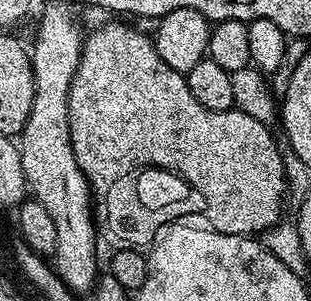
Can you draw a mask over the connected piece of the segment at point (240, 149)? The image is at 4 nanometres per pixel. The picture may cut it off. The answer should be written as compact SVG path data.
M102 25L94 34L87 36L82 42L82 58L78 64L76 75L70 84L70 98L68 99L68 111L70 112L70 134L72 135L72 151L76 155L76 163L84 171L86 180L90 182L93 190L98 185L106 185L106 181L114 181L126 165L134 169L134 161L158 161L158 165L170 165L175 169L179 177L190 177L194 184L190 187L195 194L198 193L206 200L206 217L209 228L221 233L241 233L243 235L261 235L266 229L279 224L283 220L282 196L287 196L286 184L286 158L283 150L278 150L274 137L270 134L271 126L260 119L231 115L230 113L217 113L200 103L196 103L196 95L188 91L188 83L183 74L177 73L164 61L156 51L153 40L145 37L138 29L130 25Z

